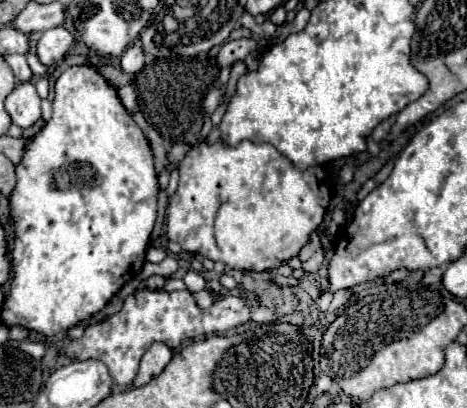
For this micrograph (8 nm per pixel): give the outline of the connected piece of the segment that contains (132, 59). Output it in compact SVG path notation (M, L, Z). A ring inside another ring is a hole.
M141 44L129 46L129 48L123 52L123 56L121 56L121 68L123 68L123 72L125 72L125 74L137 74L137 72L143 68L143 64L145 64L143 54L145 54L145 52L143 52Z

